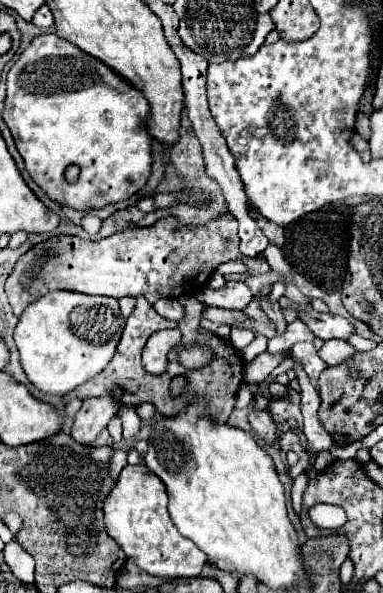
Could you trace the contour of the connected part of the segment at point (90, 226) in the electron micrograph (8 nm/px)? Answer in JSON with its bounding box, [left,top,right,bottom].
[81,213,101,235]

